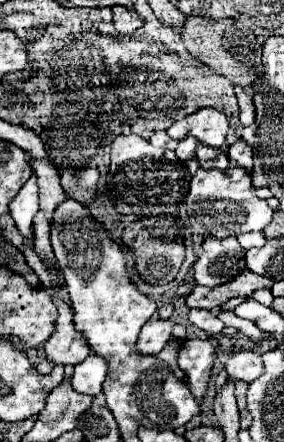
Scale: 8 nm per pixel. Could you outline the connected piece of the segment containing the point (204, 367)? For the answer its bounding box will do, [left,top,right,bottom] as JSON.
[178,339,214,405]

